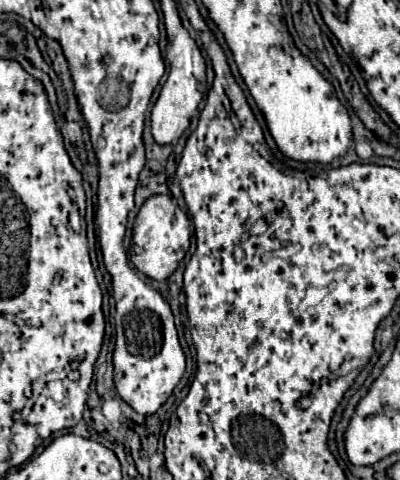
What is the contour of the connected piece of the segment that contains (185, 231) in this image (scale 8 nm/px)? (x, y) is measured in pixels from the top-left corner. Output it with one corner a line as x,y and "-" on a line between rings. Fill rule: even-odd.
152,195
140,207
134,221
130,249
134,255
130,262
150,279
168,279
184,259
190,247
191,236
191,221
188,221
188,215
168,195

